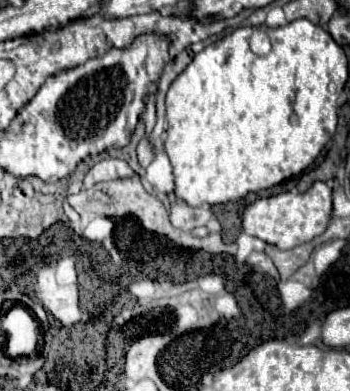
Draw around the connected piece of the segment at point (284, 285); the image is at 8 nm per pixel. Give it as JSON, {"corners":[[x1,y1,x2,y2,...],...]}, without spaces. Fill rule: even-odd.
{"corners":[[295,279,279,281,277,291,279,291,279,297,287,311,295,311,299,305,303,305,311,297,311,289,307,289,303,283,299,283]]}

